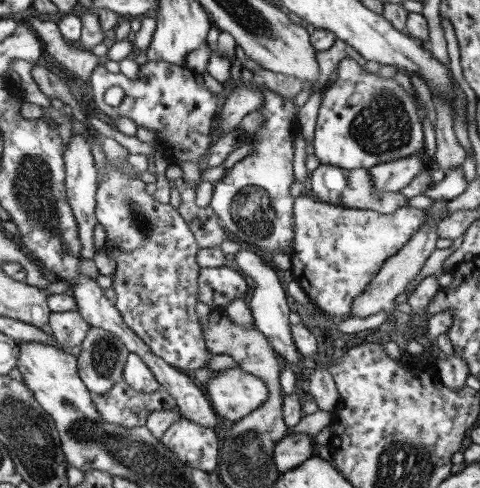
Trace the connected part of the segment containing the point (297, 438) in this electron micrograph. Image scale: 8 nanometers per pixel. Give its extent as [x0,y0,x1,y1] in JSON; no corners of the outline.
[275,433,315,472]

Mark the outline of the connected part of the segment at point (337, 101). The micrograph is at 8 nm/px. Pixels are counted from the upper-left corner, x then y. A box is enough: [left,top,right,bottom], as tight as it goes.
[313,57,423,169]

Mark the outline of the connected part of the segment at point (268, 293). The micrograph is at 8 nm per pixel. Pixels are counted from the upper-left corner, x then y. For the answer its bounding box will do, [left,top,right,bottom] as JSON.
[232,250,300,365]

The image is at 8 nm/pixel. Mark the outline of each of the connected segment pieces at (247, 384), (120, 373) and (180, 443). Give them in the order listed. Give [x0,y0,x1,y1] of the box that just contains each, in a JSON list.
[[203,366,271,422],[78,325,131,394],[161,415,222,472]]

